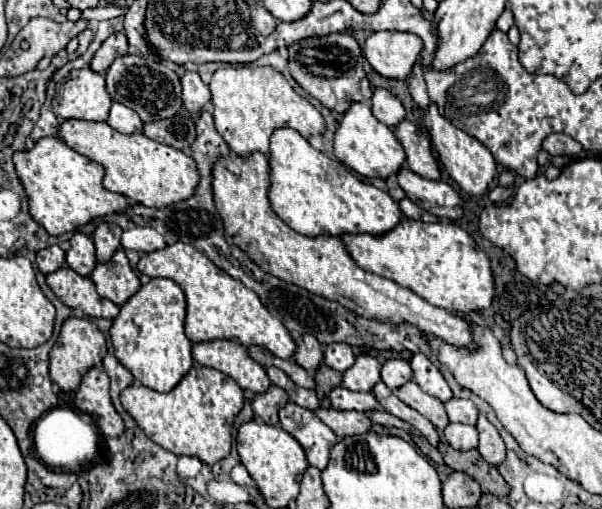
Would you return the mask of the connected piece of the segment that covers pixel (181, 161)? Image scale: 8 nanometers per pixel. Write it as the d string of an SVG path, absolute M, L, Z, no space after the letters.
M65 120L59 126L59 138L63 138L75 152L99 162L105 168L103 186L127 196L131 202L161 208L183 202L193 196L193 190L197 190L199 174L193 158L173 146L151 140L145 134L121 134L107 122Z

